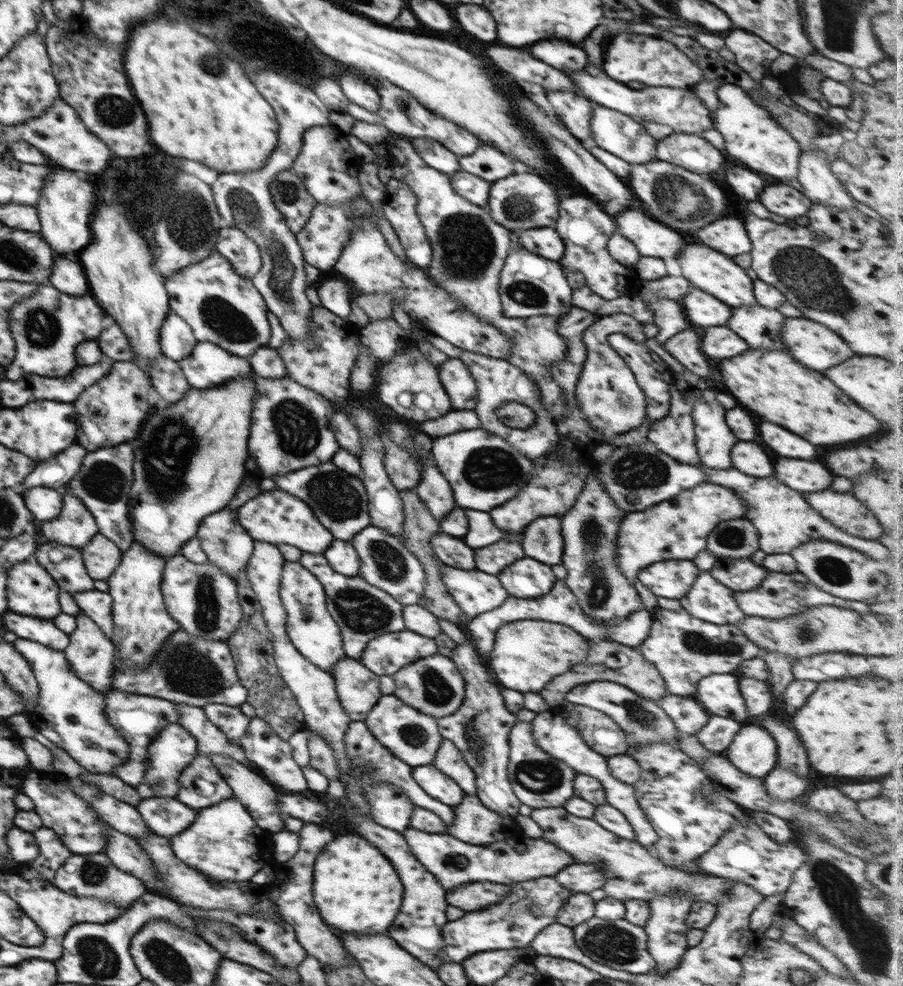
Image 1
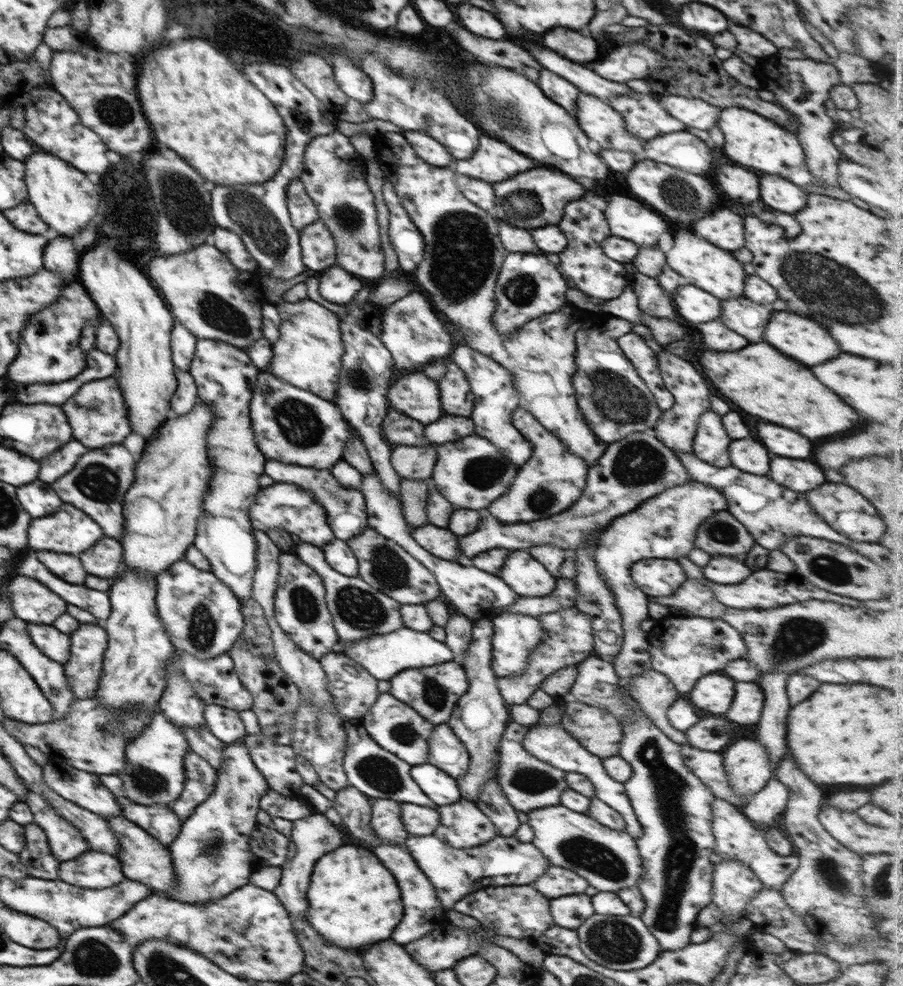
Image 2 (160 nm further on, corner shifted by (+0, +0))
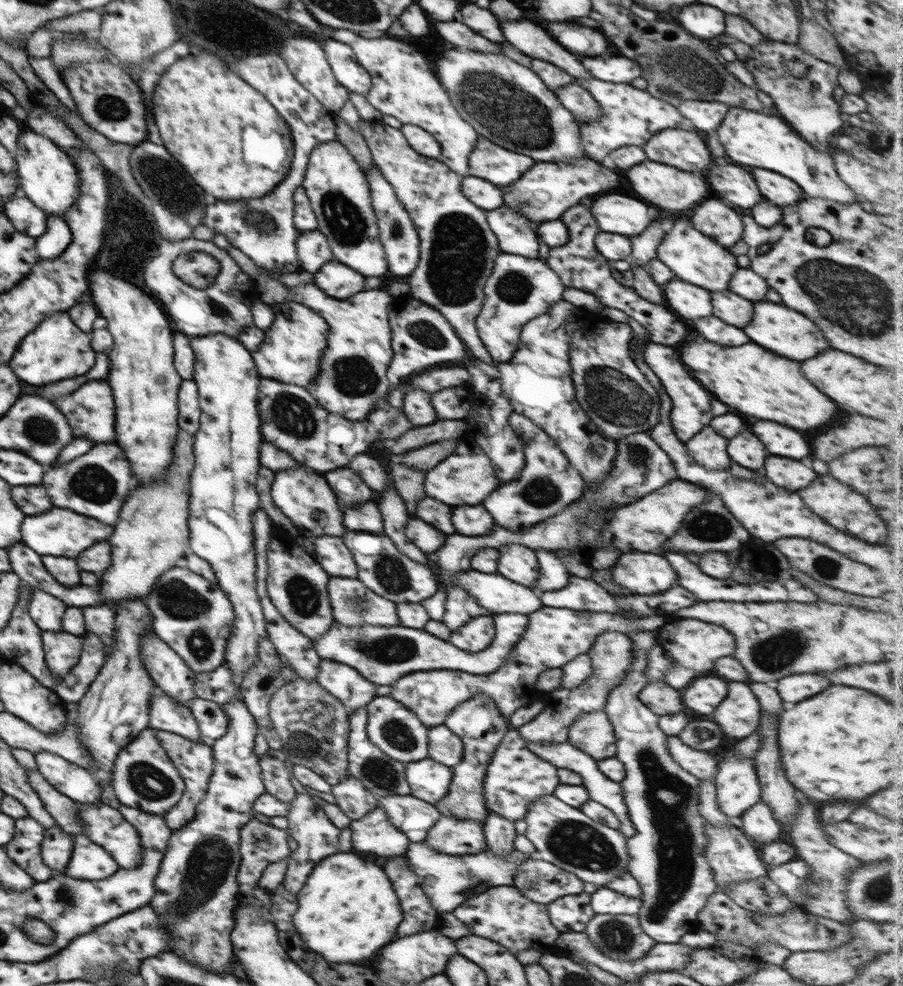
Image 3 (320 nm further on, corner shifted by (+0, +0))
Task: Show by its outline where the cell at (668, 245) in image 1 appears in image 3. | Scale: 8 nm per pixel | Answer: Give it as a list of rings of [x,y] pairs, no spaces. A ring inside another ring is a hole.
[[[620,194],[600,196],[590,210],[600,230],[629,238],[645,231],[645,228],[649,227],[650,222],[654,220],[652,218],[654,212],[650,214],[644,202]]]

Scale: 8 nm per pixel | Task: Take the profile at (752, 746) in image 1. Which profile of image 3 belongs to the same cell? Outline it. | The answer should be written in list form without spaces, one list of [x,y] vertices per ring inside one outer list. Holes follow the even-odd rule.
[[[729,754],[719,763],[713,778],[718,807],[726,817],[742,817],[748,808],[761,801],[761,786],[752,758]]]

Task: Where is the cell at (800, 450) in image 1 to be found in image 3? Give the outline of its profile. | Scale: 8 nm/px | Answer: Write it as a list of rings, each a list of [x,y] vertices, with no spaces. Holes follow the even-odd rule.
[[[758,420],[752,426],[754,434],[760,438],[760,442],[764,442],[766,450],[774,456],[784,456],[784,458],[804,458],[810,452],[808,442],[804,440],[804,436],[800,432],[796,432],[794,428],[776,424],[776,422],[764,422]]]

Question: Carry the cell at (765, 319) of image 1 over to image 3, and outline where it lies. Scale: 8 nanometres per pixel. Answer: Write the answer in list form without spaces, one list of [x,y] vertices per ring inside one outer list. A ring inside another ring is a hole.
[[[729,288],[723,291],[711,292],[714,316],[724,320],[726,324],[734,324],[744,328],[752,320],[752,301],[738,296]]]

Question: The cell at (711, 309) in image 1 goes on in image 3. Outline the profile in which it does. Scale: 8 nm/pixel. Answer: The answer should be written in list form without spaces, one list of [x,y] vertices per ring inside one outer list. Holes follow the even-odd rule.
[[[678,278],[672,279],[662,287],[666,306],[673,312],[678,312],[680,316],[696,320],[712,314],[711,292],[705,288],[680,282]]]

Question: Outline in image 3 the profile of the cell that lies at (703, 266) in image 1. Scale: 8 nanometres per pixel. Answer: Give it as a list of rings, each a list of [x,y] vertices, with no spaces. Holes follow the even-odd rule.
[[[674,222],[672,229],[658,244],[657,258],[660,259],[675,274],[676,278],[702,286],[710,292],[723,291],[729,288],[732,275],[739,267],[736,257],[727,247],[716,244],[708,236],[700,234],[692,228],[690,222]]]

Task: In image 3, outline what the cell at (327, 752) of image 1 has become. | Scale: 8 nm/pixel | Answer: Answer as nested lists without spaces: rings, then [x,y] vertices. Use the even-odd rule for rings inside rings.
[[[296,678],[276,690],[269,702],[269,717],[283,742],[280,749],[287,756],[287,762],[313,770],[331,786],[349,774],[349,713],[317,680]]]

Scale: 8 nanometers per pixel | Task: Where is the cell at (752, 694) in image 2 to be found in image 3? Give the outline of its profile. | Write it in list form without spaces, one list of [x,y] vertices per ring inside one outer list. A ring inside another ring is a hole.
[[[730,682],[728,696],[712,712],[712,720],[728,738],[743,739],[754,733],[760,724],[760,704],[748,682]]]

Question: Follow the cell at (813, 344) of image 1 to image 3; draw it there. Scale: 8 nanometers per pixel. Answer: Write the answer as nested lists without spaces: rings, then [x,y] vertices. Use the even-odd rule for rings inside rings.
[[[756,302],[754,304],[754,318],[752,318],[752,324],[748,324],[744,328],[744,332],[748,334],[748,338],[752,342],[756,342],[758,346],[778,354],[778,356],[786,356],[790,360],[808,360],[808,358],[814,358],[816,354],[828,350],[828,342],[826,338],[822,336],[820,328],[804,318],[804,314],[796,312],[796,310],[790,310],[786,308],[782,302],[780,304],[772,304],[772,302]]]

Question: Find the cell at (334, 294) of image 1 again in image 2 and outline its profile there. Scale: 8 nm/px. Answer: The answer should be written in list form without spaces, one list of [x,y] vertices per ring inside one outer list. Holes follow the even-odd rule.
[[[329,266],[318,274],[319,293],[322,298],[334,304],[347,305],[363,287],[361,278],[357,278],[341,266]]]

